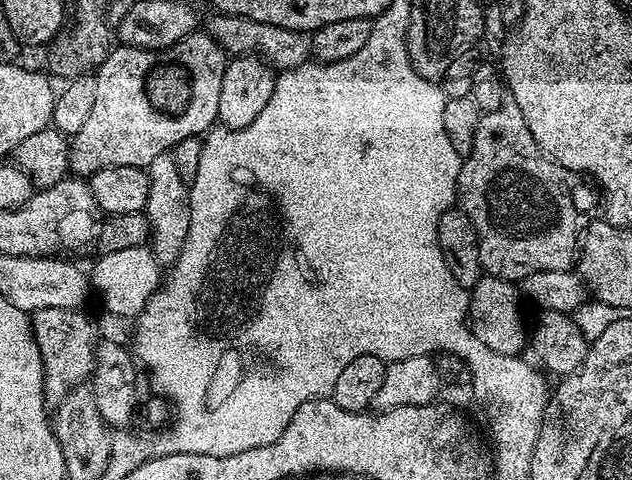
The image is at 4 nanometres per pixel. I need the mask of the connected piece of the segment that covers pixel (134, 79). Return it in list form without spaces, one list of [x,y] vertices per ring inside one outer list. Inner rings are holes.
[[[193,31],[189,37],[182,38],[177,45],[172,45],[168,49],[134,49],[131,47],[113,48],[107,59],[101,63],[100,68],[95,70],[94,76],[98,83],[98,91],[94,98],[94,108],[90,111],[82,131],[78,131],[75,137],[71,138],[70,148],[68,150],[68,167],[77,178],[87,179],[93,177],[98,171],[106,167],[138,167],[139,169],[147,167],[158,159],[158,155],[167,153],[182,139],[191,137],[200,137],[207,134],[209,130],[217,124],[218,121],[218,99],[222,96],[222,75],[226,71],[230,60],[229,54],[215,41],[206,31]]]

